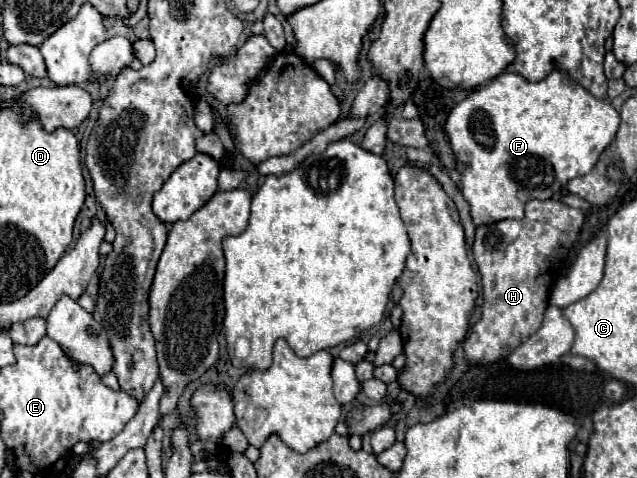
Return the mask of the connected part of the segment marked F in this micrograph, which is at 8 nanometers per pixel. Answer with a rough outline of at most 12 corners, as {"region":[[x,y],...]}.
{"region":[[556,69],[446,119],[474,225],[586,175],[618,111]]}

